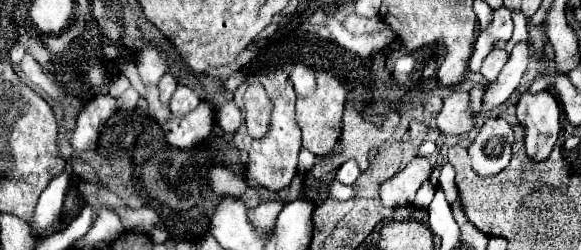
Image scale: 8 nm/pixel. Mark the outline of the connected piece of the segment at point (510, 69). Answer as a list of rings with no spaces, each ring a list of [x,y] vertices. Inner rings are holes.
[[[517,42],[511,50],[511,56],[509,56],[509,62],[507,66],[501,70],[499,78],[495,82],[491,82],[487,86],[487,92],[485,92],[485,104],[483,104],[483,110],[481,112],[487,112],[487,110],[493,110],[495,106],[503,104],[519,86],[519,80],[527,68],[527,62],[529,62],[529,42]]]

